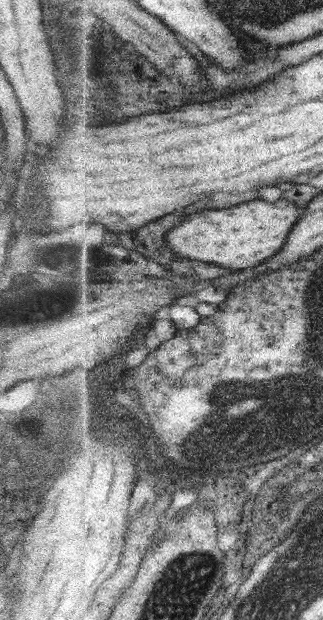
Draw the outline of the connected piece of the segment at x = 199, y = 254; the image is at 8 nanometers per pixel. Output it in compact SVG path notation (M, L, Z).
M257 199L231 209L211 209L195 213L179 227L175 227L167 235L167 245L175 253L181 253L183 257L189 259L231 269L249 269L275 257L285 247L291 229L295 227L303 213L305 209L289 199L281 199L277 203Z

